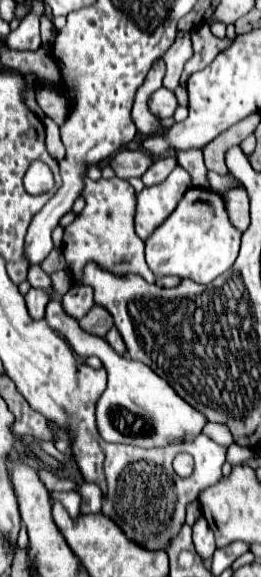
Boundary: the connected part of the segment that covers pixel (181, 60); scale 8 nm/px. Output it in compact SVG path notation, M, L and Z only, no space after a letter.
M178 33L174 45L164 53L164 63L166 63L166 77L164 77L164 87L176 89L179 86L180 75L184 69L184 63L194 55L192 43L190 43L190 33Z

